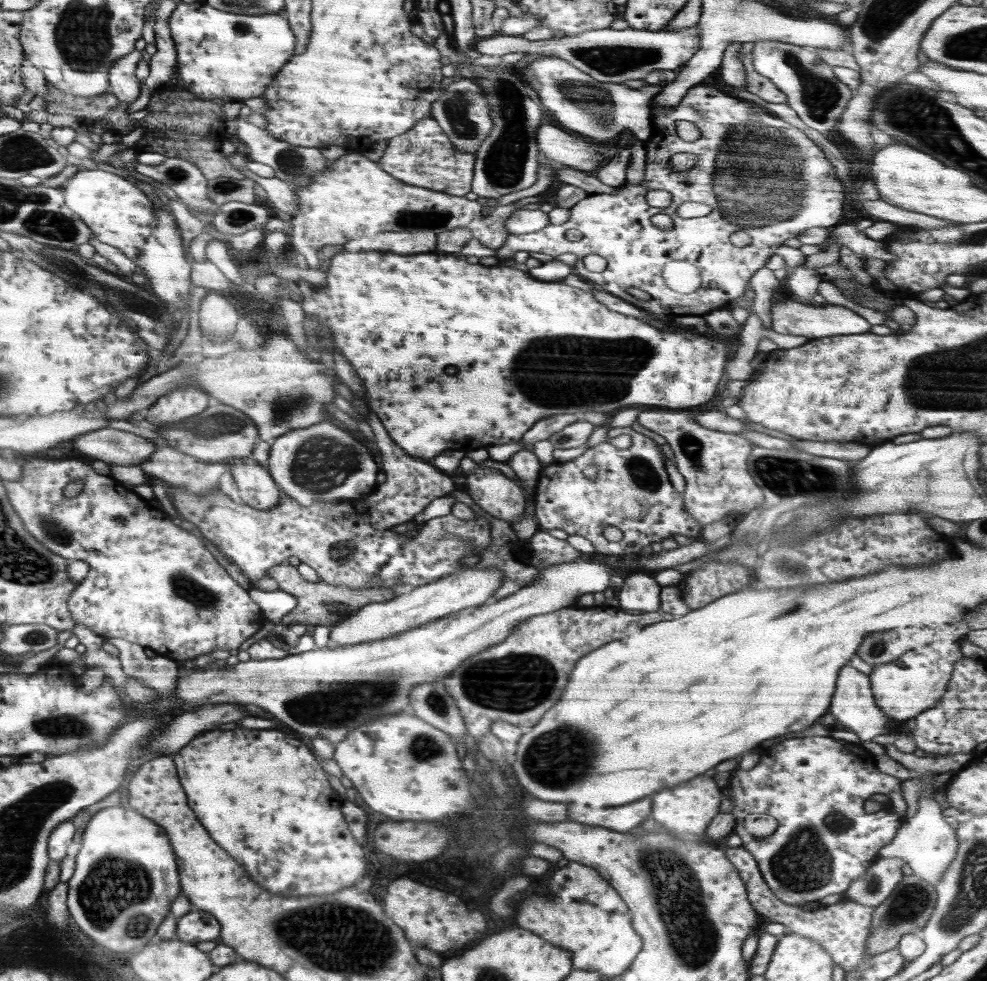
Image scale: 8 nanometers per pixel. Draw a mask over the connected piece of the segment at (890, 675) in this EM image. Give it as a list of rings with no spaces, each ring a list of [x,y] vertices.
[[[934,642],[926,646],[926,654],[910,650],[900,656],[900,660],[876,665],[868,675],[876,706],[894,722],[916,718],[942,699],[950,683],[954,665],[962,658],[958,642]]]

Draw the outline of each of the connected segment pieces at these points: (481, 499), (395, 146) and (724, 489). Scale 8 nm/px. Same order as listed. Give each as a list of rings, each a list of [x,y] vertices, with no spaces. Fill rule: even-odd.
[[[476,468],[466,478],[466,492],[478,508],[507,523],[523,514],[527,497],[520,486],[492,468]]]
[[[432,116],[419,120],[406,133],[388,141],[387,145],[377,164],[396,180],[451,196],[466,197],[471,191],[475,156],[456,151]]]
[[[644,410],[644,412],[638,414],[637,421],[644,428],[648,428],[648,430],[652,430],[652,432],[666,438],[666,442],[672,448],[678,472],[682,474],[685,480],[683,496],[685,511],[701,527],[712,524],[712,522],[718,522],[718,520],[722,520],[722,518],[726,518],[726,516],[730,516],[735,512],[748,515],[750,511],[764,502],[764,493],[754,482],[747,469],[747,458],[753,449],[753,444],[739,434],[706,428],[698,424],[695,419],[696,416],[692,416],[688,410]]]

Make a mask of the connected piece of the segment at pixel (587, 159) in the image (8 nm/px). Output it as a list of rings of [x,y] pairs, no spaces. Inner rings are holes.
[[[557,123],[538,127],[538,149],[546,158],[586,172],[594,170],[601,163],[600,158],[605,158],[602,157],[602,148],[606,147],[588,140],[578,134],[568,134]]]

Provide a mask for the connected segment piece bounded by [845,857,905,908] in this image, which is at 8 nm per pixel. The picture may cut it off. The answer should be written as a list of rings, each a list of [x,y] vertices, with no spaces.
[[[880,857],[862,876],[862,878],[854,879],[845,891],[846,896],[850,900],[856,901],[862,905],[870,907],[880,907],[884,900],[890,897],[890,893],[896,888],[896,885],[902,880],[902,866],[905,865],[901,858]]]

